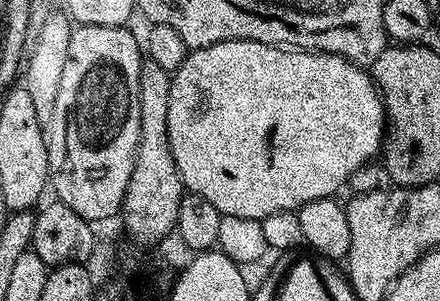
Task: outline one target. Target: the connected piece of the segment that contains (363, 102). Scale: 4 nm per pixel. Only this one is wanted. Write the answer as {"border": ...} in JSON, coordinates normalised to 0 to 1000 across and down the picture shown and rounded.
{"border":[[[543,130],[541,136],[505,136],[495,150],[477,150],[475,156],[448,156],[430,166],[423,203],[414,203],[414,216],[402,236],[389,239],[391,279],[386,282],[386,365],[377,389],[377,415],[382,419],[382,465],[386,468],[386,495],[395,522],[395,548],[405,548],[405,575],[414,588],[420,625],[434,645],[450,654],[468,654],[468,668],[477,668],[477,681],[486,681],[486,694],[500,701],[502,718],[520,714],[523,721],[602,728],[614,721],[614,708],[641,708],[643,701],[680,704],[682,691],[693,688],[705,668],[716,661],[752,661],[766,641],[770,621],[780,625],[789,611],[791,595],[802,581],[816,555],[830,555],[834,542],[848,538],[866,512],[873,485],[873,439],[877,432],[877,385],[873,375],[873,332],[864,322],[864,302],[855,289],[855,272],[845,266],[843,246],[834,233],[820,229],[811,209],[800,209],[791,196],[780,196],[773,183],[752,183],[739,169],[686,169],[680,163],[657,163],[650,156],[627,156],[620,143],[589,143],[586,136],[568,136],[566,130]]]}

